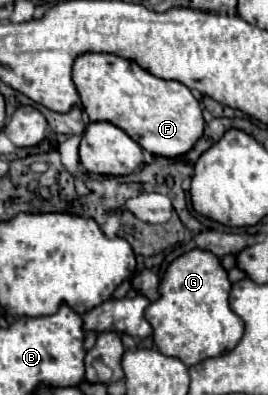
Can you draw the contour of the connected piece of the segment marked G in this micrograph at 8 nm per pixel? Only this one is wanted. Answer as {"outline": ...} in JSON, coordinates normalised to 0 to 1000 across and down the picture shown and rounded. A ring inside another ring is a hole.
{"outline":[[[728,628],[653,653],[593,719],[593,754],[541,785],[586,881],[623,901],[675,906],[698,927],[869,886],[914,841],[914,820],[854,780],[854,739],[847,684],[795,638]]]}

